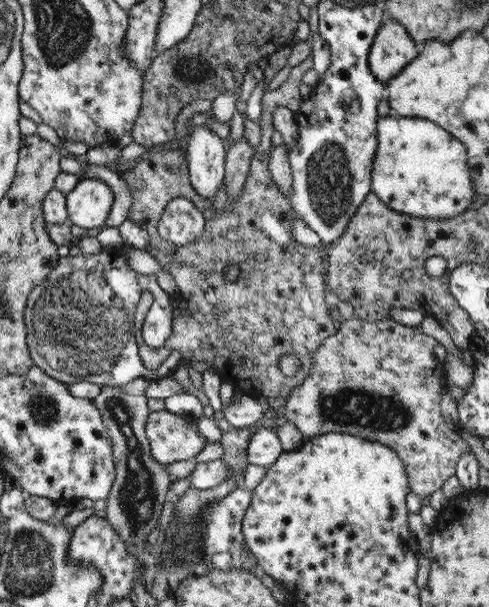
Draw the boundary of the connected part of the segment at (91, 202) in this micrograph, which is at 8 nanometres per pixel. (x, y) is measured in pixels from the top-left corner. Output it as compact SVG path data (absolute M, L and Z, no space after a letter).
M98 178L80 179L67 194L68 218L72 224L94 233L104 226L113 204L114 195L108 184Z

